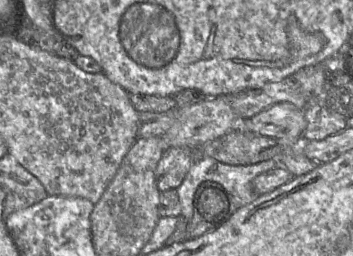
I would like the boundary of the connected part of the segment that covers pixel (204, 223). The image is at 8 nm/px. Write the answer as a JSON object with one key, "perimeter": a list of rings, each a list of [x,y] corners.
{"perimeter":[[[202,183],[195,193],[193,217],[187,226],[188,238],[198,238],[215,230],[238,210],[240,204],[220,184]]]}

